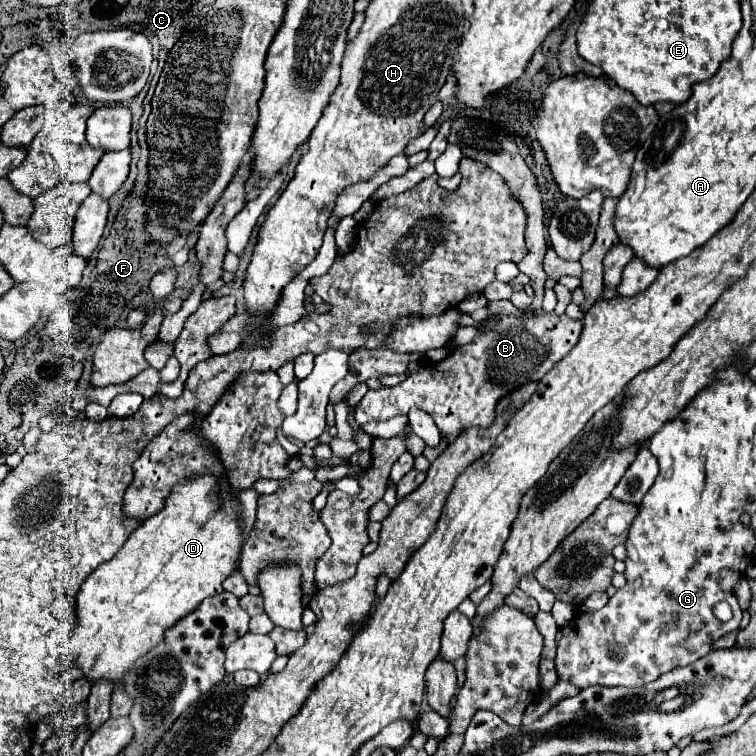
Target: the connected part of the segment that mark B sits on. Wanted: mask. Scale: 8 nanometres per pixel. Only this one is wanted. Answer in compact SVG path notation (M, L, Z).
M537 310L537 318L501 316L493 330L477 334L471 344L457 346L445 360L433 366L421 362L421 368L409 372L409 376L393 388L369 390L355 408L355 420L363 426L371 420L379 422L409 414L409 408L417 406L431 414L441 434L453 442L455 436L471 424L489 426L495 418L495 404L499 398L521 384L541 380L567 352L571 352L579 342L581 330L581 320L545 310Z

